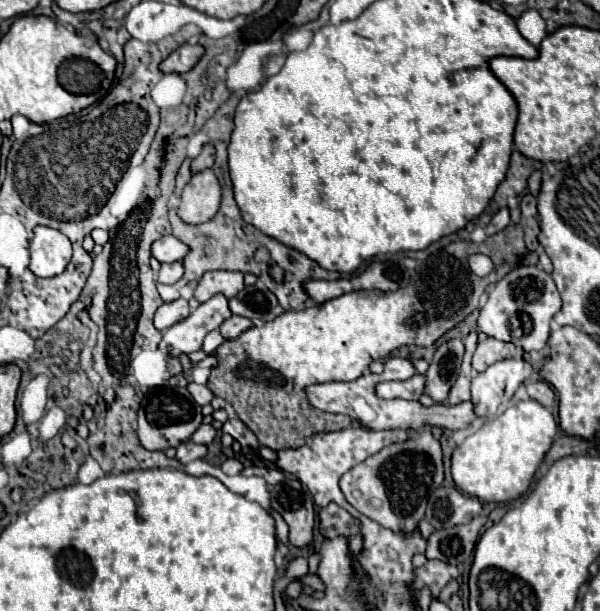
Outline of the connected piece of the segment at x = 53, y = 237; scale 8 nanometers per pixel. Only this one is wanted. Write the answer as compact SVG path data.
M37 226L31 248L31 272L39 278L61 274L71 262L71 242L59 230Z

